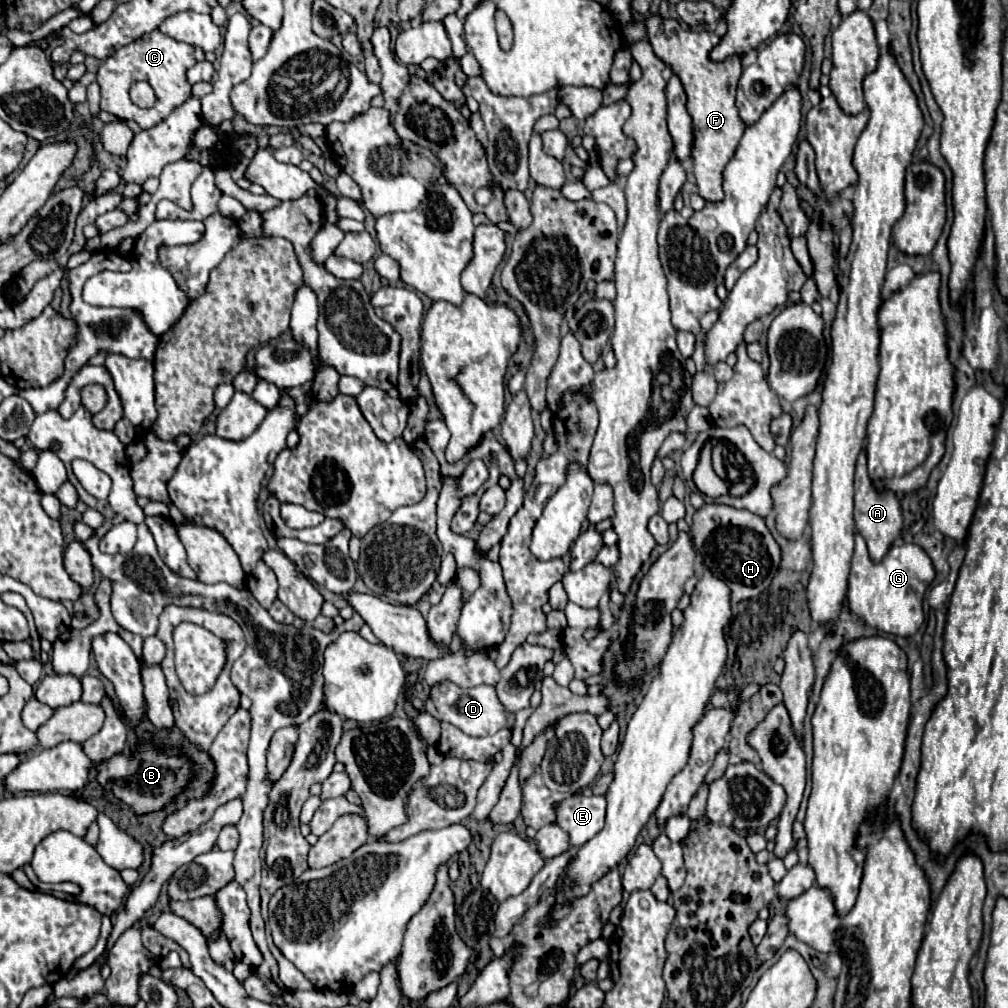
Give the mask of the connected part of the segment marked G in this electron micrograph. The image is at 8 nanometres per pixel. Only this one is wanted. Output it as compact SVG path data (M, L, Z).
M855 532L855 552L849 572L847 606L849 610L863 618L869 626L885 634L913 636L923 624L923 598L927 588L935 578L931 558L917 544L891 546L881 562L873 562L867 544L859 532Z

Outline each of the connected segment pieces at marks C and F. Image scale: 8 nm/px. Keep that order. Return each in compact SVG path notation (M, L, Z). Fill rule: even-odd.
M155 30L135 40L133 44L127 44L121 50L113 52L103 62L103 66L97 72L97 82L101 86L101 110L117 116L119 120L135 120L143 130L155 126L159 124L159 120L167 118L179 104L183 104L191 96L191 84L187 82L185 72L201 60L205 60L205 52L199 46L177 42ZM137 80L147 80L155 90L157 102L149 110L143 110L129 100L129 86Z
M661 16L647 18L647 36L655 54L671 66L671 70L681 78L687 92L687 112L693 120L693 174L697 178L699 196L707 202L721 202L725 198L721 180L723 168L733 158L739 140L745 132L745 124L739 118L735 104L735 86L741 76L741 56L729 56L723 62L711 60L709 52L721 42L715 32L693 32L683 30L677 20L663 20Z

